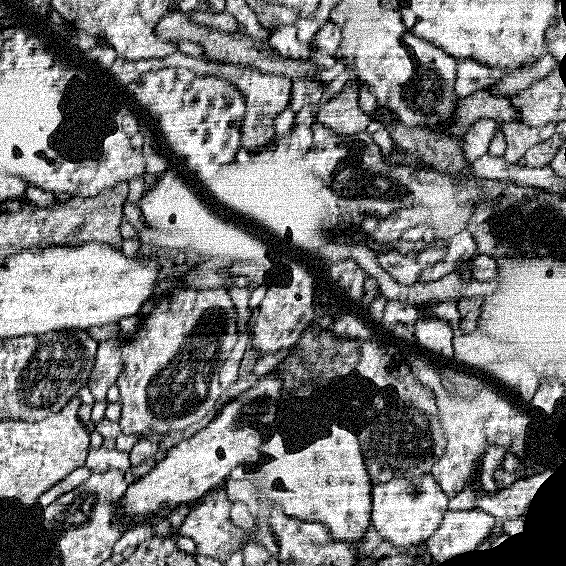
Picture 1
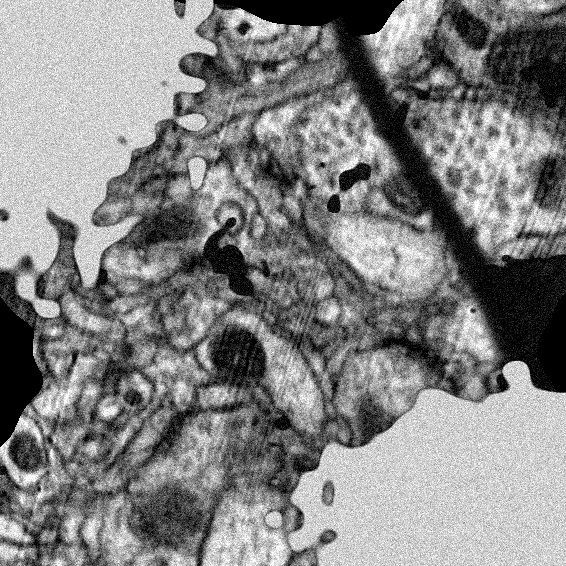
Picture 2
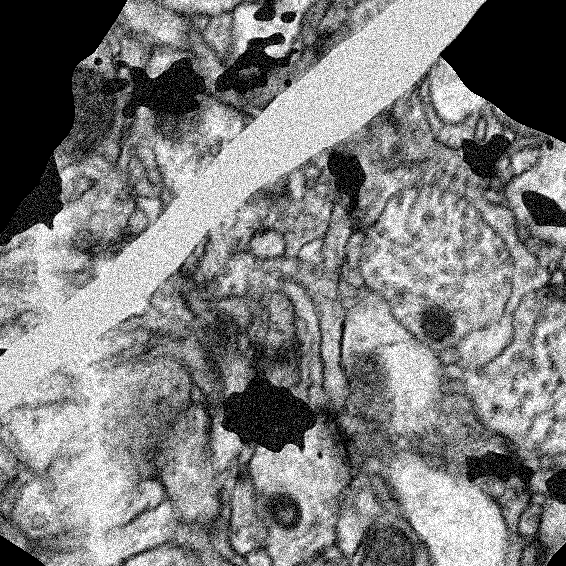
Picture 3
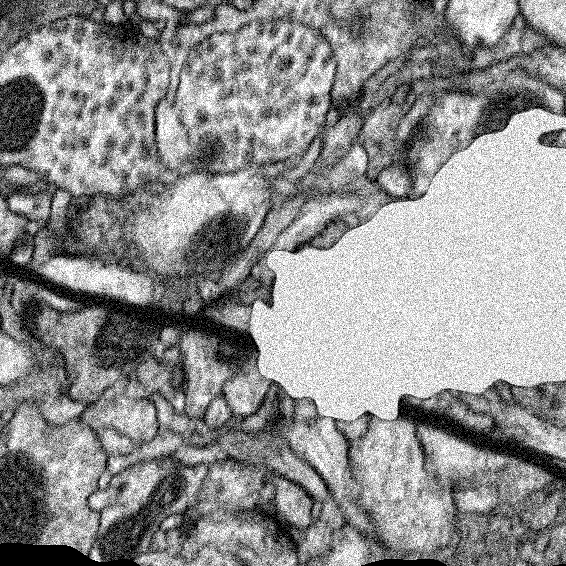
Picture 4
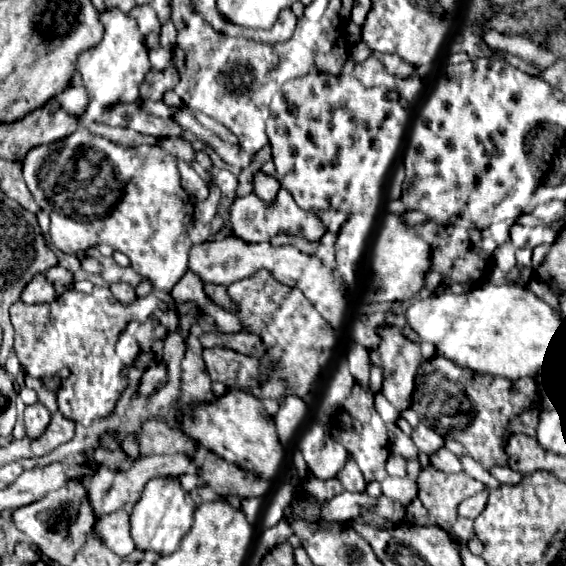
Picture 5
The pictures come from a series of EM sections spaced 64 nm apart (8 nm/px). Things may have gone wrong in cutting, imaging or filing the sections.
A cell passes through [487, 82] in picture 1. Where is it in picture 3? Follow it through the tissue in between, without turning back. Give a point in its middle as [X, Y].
[216, 31]

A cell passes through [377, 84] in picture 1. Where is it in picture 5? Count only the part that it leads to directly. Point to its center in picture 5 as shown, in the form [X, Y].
[112, 71]

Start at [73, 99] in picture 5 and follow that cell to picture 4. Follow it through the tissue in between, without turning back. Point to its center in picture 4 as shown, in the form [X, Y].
[535, 41]

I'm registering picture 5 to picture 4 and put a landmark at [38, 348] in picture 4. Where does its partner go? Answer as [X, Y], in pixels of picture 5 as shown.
[537, 414]

